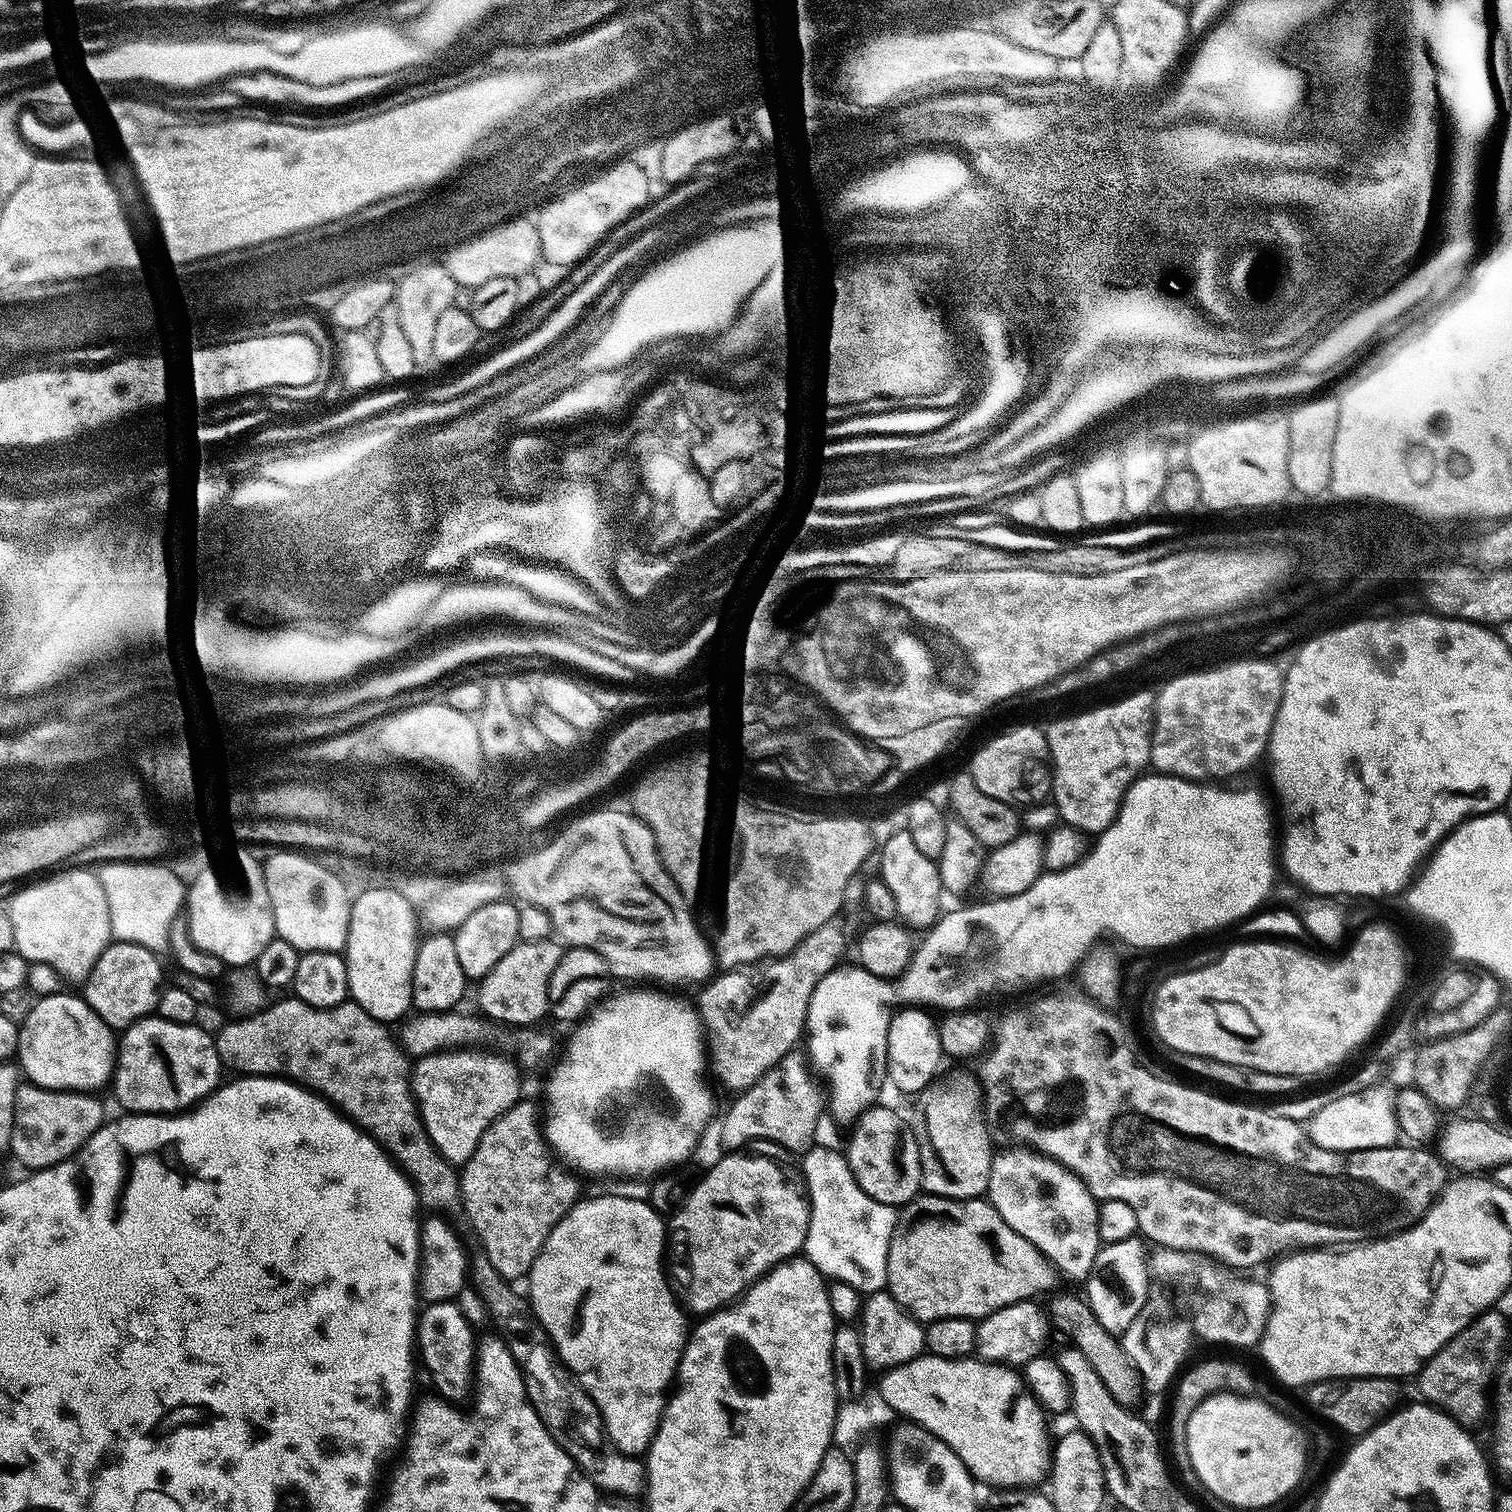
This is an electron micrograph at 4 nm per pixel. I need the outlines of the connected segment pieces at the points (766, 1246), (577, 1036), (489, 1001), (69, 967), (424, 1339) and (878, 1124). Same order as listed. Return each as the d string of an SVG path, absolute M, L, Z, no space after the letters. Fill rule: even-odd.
M772 1146L768 1156L755 1156L752 1150L732 1150L700 1181L688 1189L680 1207L666 1224L666 1268L674 1291L689 1313L711 1314L728 1307L744 1295L760 1277L778 1264L791 1260L804 1247L807 1236L809 1199L801 1169L783 1160L785 1149Z
M656 990L660 992L624 992L621 996L616 996L613 1000L607 999L599 1008L593 1009L591 1014L579 1025L580 1028L572 1036L572 1042L568 1050L568 1054L564 1058L564 1062L553 1072L552 1081L548 1084L548 1102L552 1106L552 1120L547 1121L546 1134L553 1146L553 1149L562 1157L569 1165L575 1166L577 1169L584 1169L590 1172L613 1172L616 1176L636 1176L641 1172L642 1175L651 1177L653 1174L663 1173L665 1170L670 1170L674 1164L680 1164L683 1160L688 1160L692 1156L692 1151L696 1148L696 1143L700 1140L700 1135L704 1132L704 1127L708 1124L708 1119L712 1116L712 1092L704 1085L704 1068L706 1072L706 1044L700 1041L700 1032L702 1033L702 1017L695 1007L692 1008L684 1000L679 1000L676 996L667 996L667 991Z
M547 938L538 941L520 940L496 963L479 981L479 1011L492 1022L508 1024L504 1026L532 1026L550 1012L548 987L550 974L564 957L565 949L555 939Z
M72 866L69 872L60 872L57 876L45 875L43 878L45 880L37 879L35 882L37 884L32 884L29 888L24 888L21 892L16 892L8 900L8 920L12 923L12 940L16 945L14 945L15 951L19 955L24 956L32 964L45 964L46 966L54 966L57 977L63 978L64 976L68 980L77 980L77 982L83 982L88 979L90 970L94 966L94 962L98 962L98 958L103 954L103 952L108 949L109 944L113 943L113 937L111 932L111 922L110 922L110 910L107 908L107 898L104 893L103 882L100 877L97 876L95 871L89 870L84 866Z
M447 1300L441 1304L428 1304L419 1313L416 1323L415 1347L418 1356L424 1359L424 1368L436 1387L435 1395L449 1402L460 1402L473 1395L476 1379L476 1354L478 1351L478 1336L475 1336L474 1326L463 1314L456 1302Z
M876 1104L857 1117L852 1127L844 1153L858 1186L874 1200L895 1208L915 1199L923 1187L920 1146L907 1124L894 1111Z

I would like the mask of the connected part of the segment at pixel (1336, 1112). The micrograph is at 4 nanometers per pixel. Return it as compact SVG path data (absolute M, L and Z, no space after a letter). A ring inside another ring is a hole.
M1384 1082L1370 1085L1368 1089L1359 1090L1358 1093L1349 1094L1344 1098L1335 1099L1328 1103L1318 1114L1314 1114L1306 1121L1306 1131L1311 1140L1322 1150L1335 1152L1357 1152L1371 1148L1391 1148L1397 1143L1400 1136L1400 1127L1396 1121L1396 1092L1388 1089Z

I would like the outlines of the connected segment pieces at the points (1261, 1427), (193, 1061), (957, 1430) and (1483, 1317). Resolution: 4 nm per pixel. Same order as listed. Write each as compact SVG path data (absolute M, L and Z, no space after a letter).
M1221 1394L1206 1398L1186 1426L1187 1467L1216 1500L1232 1508L1268 1507L1290 1497L1304 1476L1300 1432L1260 1398Z
M153 1014L123 1029L112 1079L114 1094L123 1111L139 1115L176 1114L187 1111L216 1091L224 1067L215 1037L199 1026L174 1023Z
M921 1354L915 1356L910 1362L899 1364L893 1368L887 1369L883 1373L884 1376L878 1385L878 1391L885 1398L887 1405L893 1408L897 1417L903 1418L905 1421L920 1425L930 1434L934 1434L942 1442L946 1442L946 1446L950 1446L950 1450L954 1450L954 1454L958 1454L958 1458L962 1458L962 1462L972 1473L977 1481L985 1480L988 1484L996 1484L997 1489L1003 1490L1006 1488L1020 1488L1023 1486L1039 1485L1039 1480L1042 1481L1049 1475L1050 1461L1053 1455L1053 1449L1048 1444L1048 1432L1044 1429L1044 1419L1046 1413L1041 1408L1040 1403L1033 1399L1031 1393L1024 1387L1024 1382L1021 1373L1015 1367L1004 1364L990 1364L979 1358L965 1358L963 1360L947 1360L941 1356L931 1354Z
M1489 1310L1481 1313L1480 1316L1469 1321L1468 1325L1463 1328L1450 1343L1442 1346L1442 1350L1438 1350L1438 1354L1434 1354L1429 1360L1424 1361L1423 1368L1418 1373L1418 1381L1420 1380L1420 1392L1427 1403L1437 1407L1442 1412L1447 1412L1458 1421L1459 1424L1465 1426L1473 1426L1484 1416L1484 1410L1489 1409L1490 1398L1485 1393L1490 1390L1490 1379L1497 1365L1499 1356L1502 1352L1500 1346L1504 1342L1504 1316L1497 1310Z

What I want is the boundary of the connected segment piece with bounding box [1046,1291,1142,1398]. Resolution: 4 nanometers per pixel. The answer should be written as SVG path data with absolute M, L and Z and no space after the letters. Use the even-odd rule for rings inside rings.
M1060 1292L1047 1297L1046 1315L1050 1321L1051 1327L1056 1328L1064 1336L1069 1336L1071 1347L1082 1350L1082 1354L1086 1354L1086 1362L1090 1362L1090 1366L1094 1366L1094 1370L1098 1370L1098 1378L1102 1378L1102 1382L1106 1386L1106 1390L1110 1390L1110 1394L1117 1398L1125 1398L1124 1396L1132 1396L1142 1388L1140 1376L1136 1373L1136 1368L1130 1362L1130 1358L1126 1354L1123 1343L1117 1337L1111 1336L1098 1318L1094 1318L1094 1310L1090 1310L1087 1299L1083 1295L1075 1296L1072 1292Z

